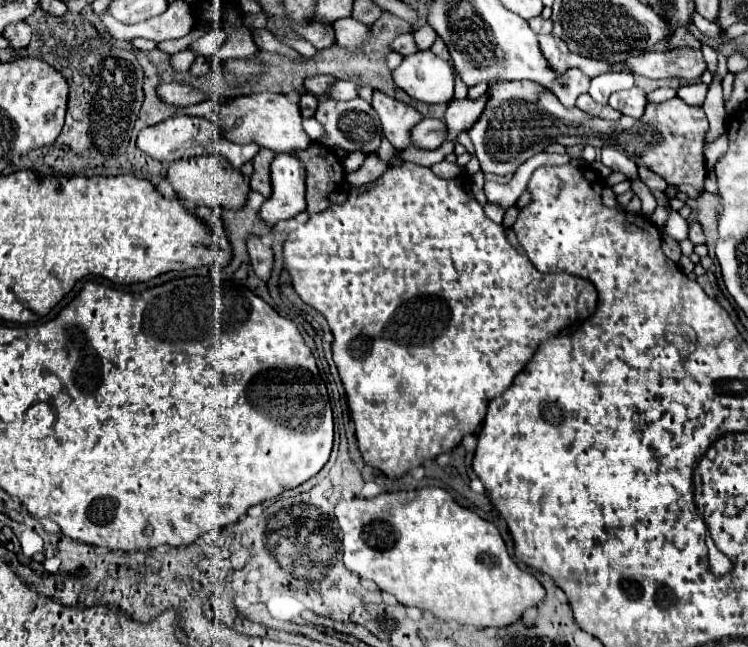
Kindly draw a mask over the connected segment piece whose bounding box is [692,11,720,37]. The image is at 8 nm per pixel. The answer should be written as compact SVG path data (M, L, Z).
M692 11L692 23L694 23L704 35L710 35L710 37L718 35L718 31L720 31L716 25L712 25L712 21L708 23L708 21L706 21L702 15L698 15L696 11Z

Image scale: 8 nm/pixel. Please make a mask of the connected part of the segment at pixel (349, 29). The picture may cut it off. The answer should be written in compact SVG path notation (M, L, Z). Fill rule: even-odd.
M348 17L348 19L338 19L334 21L334 37L336 37L336 43L338 45L344 45L344 47L354 47L354 45L360 45L366 37L368 37L368 27L358 23L356 19Z

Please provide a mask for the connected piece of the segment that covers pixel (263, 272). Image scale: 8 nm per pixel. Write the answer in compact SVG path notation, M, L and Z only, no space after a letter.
M248 237L248 253L250 253L250 261L252 261L252 269L254 273L262 279L268 281L270 273L272 273L272 265L274 265L274 253L270 247L266 247L260 237Z

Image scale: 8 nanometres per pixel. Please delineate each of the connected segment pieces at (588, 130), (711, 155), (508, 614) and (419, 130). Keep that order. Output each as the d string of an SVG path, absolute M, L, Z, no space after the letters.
M530 81L494 83L488 89L490 89L490 93L488 93L486 107L484 107L482 115L478 117L478 121L472 125L472 129L468 131L468 135L476 147L476 157L478 157L484 173L512 175L526 159L544 151L544 147L550 143L560 143L564 147L592 145L592 147L614 147L620 151L634 153L634 155L626 155L626 157L632 159L636 165L648 167L650 171L658 173L660 177L666 179L668 185L678 187L678 185L688 183L688 185L694 185L700 189L704 187L706 163L704 163L702 149L704 149L704 135L708 131L708 119L706 119L706 113L702 107L686 105L678 97L664 101L664 103L648 103L642 119L638 119L638 123L636 123L634 119L626 117L626 127L624 127L624 119L622 121L606 121L600 117L590 117L576 107L570 107L570 109L564 107L550 91L546 91L538 83L530 83Z
M722 135L722 137L718 137L712 145L708 145L706 149L704 149L704 155L706 155L706 163L708 163L708 169L714 169L714 165L716 165L716 161L726 153L726 149L728 149L728 137L726 135Z
M422 487L416 493L380 493L374 499L342 499L334 515L344 533L344 565L358 577L374 581L382 591L394 595L406 607L430 611L436 619L456 621L460 625L508 627L522 613L544 601L546 591L540 581L522 571L508 555L506 545L494 523L484 521L466 507L460 507L452 495L440 487Z
M422 119L412 129L412 141L422 149L438 149L448 139L444 119Z

